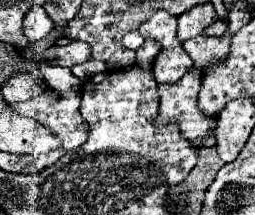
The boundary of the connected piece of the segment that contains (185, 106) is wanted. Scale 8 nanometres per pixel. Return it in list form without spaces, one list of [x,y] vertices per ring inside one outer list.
[[[195,67],[189,69],[189,73],[181,77],[181,81],[159,85],[161,107],[157,125],[161,127],[171,121],[177,121],[183,137],[189,139],[195,147],[201,147],[201,139],[209,135],[209,129],[215,127],[215,119],[205,117],[197,109],[199,89],[201,89],[201,79]]]

